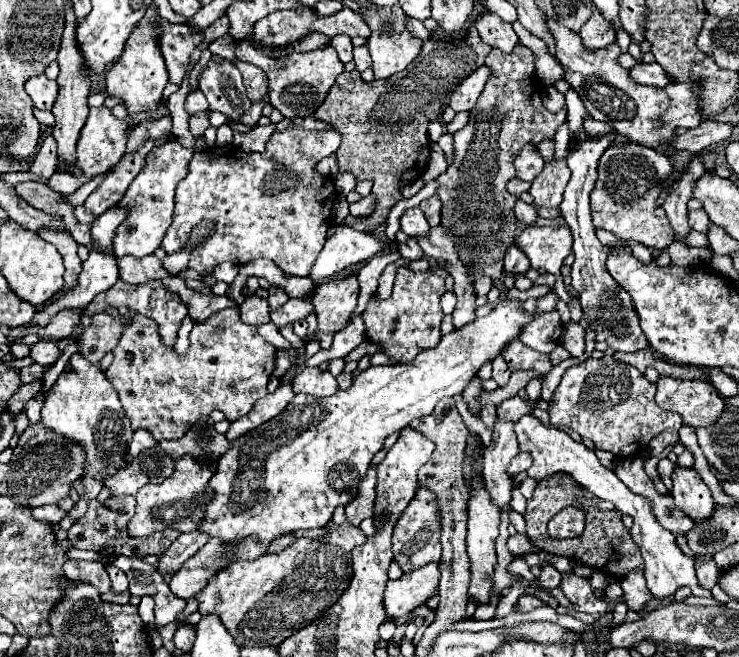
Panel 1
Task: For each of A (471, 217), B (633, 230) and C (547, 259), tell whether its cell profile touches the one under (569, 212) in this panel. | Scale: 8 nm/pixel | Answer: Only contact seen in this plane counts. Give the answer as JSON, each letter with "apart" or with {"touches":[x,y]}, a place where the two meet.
{"A":{"touches":[565,115]},"B":{"touches":[593,186]},"C":{"touches":[571,235]}}

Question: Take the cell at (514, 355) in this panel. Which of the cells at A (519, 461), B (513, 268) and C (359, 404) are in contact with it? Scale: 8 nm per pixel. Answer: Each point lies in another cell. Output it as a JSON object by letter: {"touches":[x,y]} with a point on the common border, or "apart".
{"A":"apart","B":"apart","C":{"touches":[508,345]}}

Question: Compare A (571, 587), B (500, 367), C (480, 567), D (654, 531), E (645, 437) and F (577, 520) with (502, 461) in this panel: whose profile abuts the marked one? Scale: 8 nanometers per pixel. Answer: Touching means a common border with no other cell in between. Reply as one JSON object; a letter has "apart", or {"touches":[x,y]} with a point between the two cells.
{"A":"apart","B":"apart","C":{"touches":[488,493]},"D":{"touches":[515,438]},"E":"apart","F":"apart"}

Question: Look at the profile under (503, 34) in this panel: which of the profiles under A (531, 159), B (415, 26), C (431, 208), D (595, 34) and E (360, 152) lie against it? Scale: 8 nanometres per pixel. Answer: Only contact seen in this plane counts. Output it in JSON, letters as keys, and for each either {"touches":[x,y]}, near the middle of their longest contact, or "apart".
{"A":"apart","B":"apart","C":"apart","D":"apart","E":{"touches":[479,35]}}

